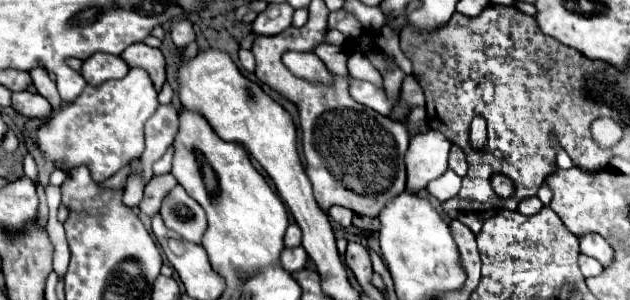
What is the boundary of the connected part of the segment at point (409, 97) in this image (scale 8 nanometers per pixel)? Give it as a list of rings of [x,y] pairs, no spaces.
[[[405,76],[403,80],[403,86],[401,86],[401,106],[395,108],[395,116],[397,118],[403,118],[407,108],[415,108],[415,106],[423,106],[425,104],[425,98],[423,98],[423,90],[419,86],[419,82],[415,80],[415,76]]]

